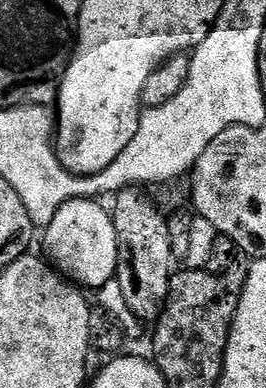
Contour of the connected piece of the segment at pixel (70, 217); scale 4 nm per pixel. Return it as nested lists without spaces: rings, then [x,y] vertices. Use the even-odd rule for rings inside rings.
[[[79,197],[62,207],[50,219],[50,223],[42,230],[44,237],[44,249],[47,260],[57,273],[63,275],[71,284],[83,287],[85,290],[99,291],[107,281],[113,280],[116,275],[116,264],[118,263],[118,235],[114,231],[111,212],[103,209],[101,202],[96,199]]]

